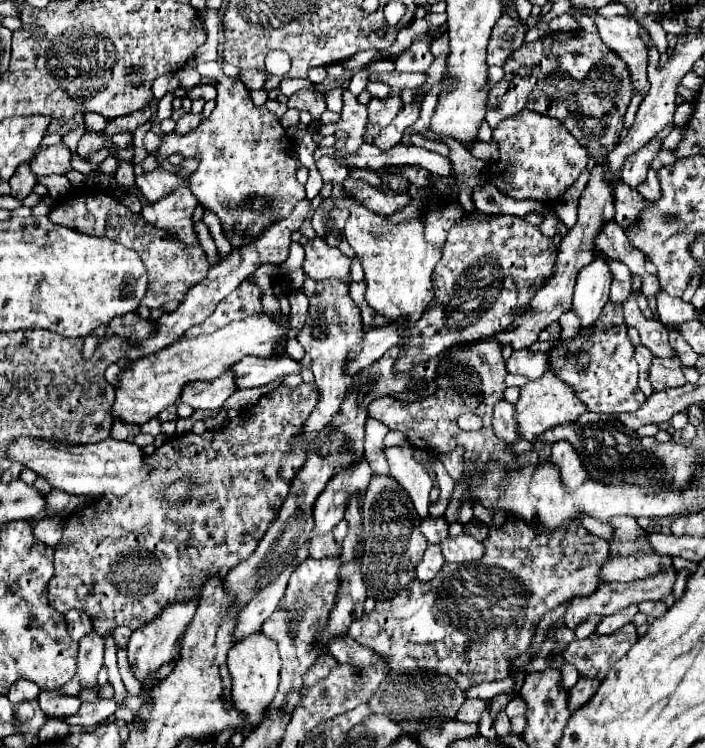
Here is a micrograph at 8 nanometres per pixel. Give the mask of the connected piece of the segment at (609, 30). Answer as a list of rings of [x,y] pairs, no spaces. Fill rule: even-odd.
[[[573,5],[577,13],[589,15],[595,21],[595,27],[601,35],[601,39],[617,51],[625,63],[631,69],[633,87],[637,91],[647,91],[649,79],[647,79],[647,49],[645,43],[639,37],[639,31],[643,29],[635,19],[615,15],[615,17],[603,17],[595,7],[585,5]]]

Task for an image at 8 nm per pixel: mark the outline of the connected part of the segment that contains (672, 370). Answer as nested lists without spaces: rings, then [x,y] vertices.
[[[653,359],[653,365],[649,369],[649,379],[655,391],[663,391],[669,387],[681,387],[685,383],[681,365],[677,359]]]

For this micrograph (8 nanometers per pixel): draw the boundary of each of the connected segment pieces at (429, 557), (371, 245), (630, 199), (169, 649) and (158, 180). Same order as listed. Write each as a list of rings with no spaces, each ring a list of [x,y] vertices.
[[[429,545],[425,555],[423,555],[423,559],[421,559],[421,563],[415,567],[415,577],[419,581],[431,581],[441,571],[443,563],[445,561],[443,561],[443,555],[441,555],[439,547],[437,545]]]
[[[341,183],[333,185],[331,199],[337,209],[347,209],[349,219],[345,223],[345,239],[359,255],[363,271],[365,271],[365,299],[367,303],[385,315],[387,319],[405,319],[405,329],[401,333],[407,337],[409,329],[421,319],[429,303],[433,301],[433,283],[431,273],[441,259],[441,249],[429,245],[423,239],[423,221],[411,219],[399,225],[391,225],[387,217],[377,215],[363,207],[359,201],[349,197]]]
[[[621,177],[613,181],[613,191],[615,191],[615,221],[627,229],[631,223],[637,221],[639,211],[645,207],[645,199],[633,189],[629,187]]]
[[[195,599],[195,603],[179,603],[179,605],[171,605],[167,607],[167,611],[163,611],[163,615],[147,625],[147,627],[141,627],[137,631],[133,631],[131,639],[129,639],[129,645],[127,645],[127,651],[129,651],[129,663],[131,667],[137,671],[135,677],[139,681],[143,681],[149,673],[153,673],[155,669],[159,669],[163,663],[175,659],[179,655],[179,637],[183,635],[187,623],[191,623],[191,617],[195,615],[195,607],[197,607],[199,599]]]
[[[145,171],[143,175],[137,177],[137,187],[143,191],[143,195],[147,197],[149,203],[157,201],[159,197],[167,195],[167,191],[175,189],[179,185],[179,177],[171,171]]]

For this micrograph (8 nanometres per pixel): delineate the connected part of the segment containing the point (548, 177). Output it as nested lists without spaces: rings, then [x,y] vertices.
[[[521,111],[503,119],[493,129],[499,147],[499,161],[489,165],[487,183],[513,199],[533,199],[553,203],[559,199],[587,167],[587,149],[557,121],[535,111]]]

